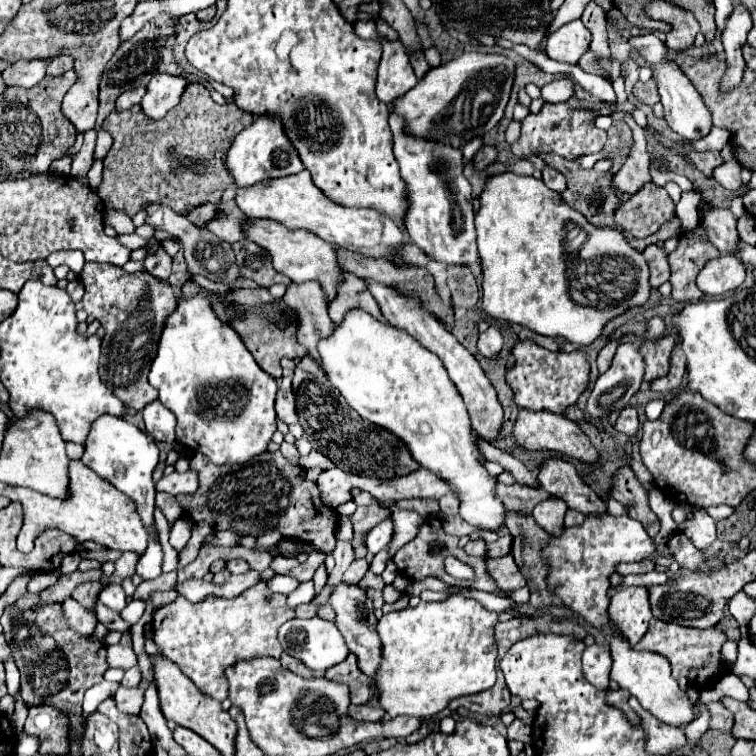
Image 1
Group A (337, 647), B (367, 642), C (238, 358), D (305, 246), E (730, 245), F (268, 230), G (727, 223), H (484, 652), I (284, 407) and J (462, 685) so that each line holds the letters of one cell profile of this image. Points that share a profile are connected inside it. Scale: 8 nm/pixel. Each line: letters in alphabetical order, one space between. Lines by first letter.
A
B
C
D F
E G
H J
I

